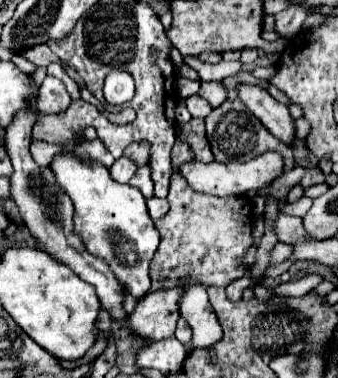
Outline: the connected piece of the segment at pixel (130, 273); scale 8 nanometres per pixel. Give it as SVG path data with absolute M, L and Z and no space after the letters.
M77 133L73 141L59 145L61 151L53 157L49 169L57 177L57 185L61 185L61 189L73 201L73 233L81 237L85 249L91 255L103 259L111 267L117 281L135 299L141 299L151 291L149 261L159 245L159 233L147 213L145 197L141 195L141 191L131 185L113 181L105 165L79 157L75 149L83 143L85 135Z

